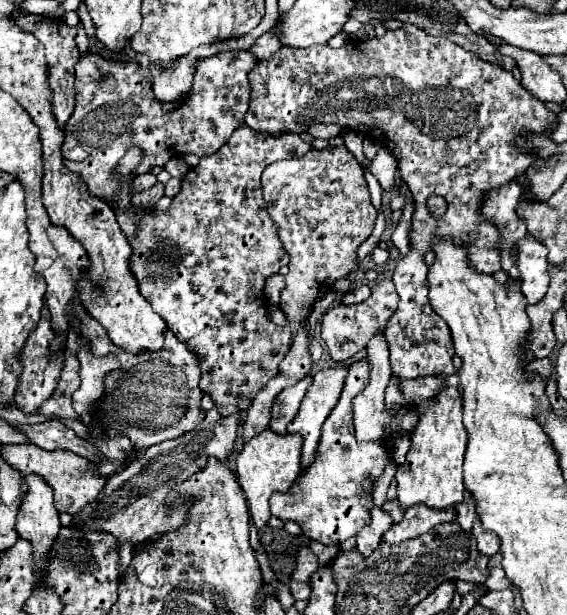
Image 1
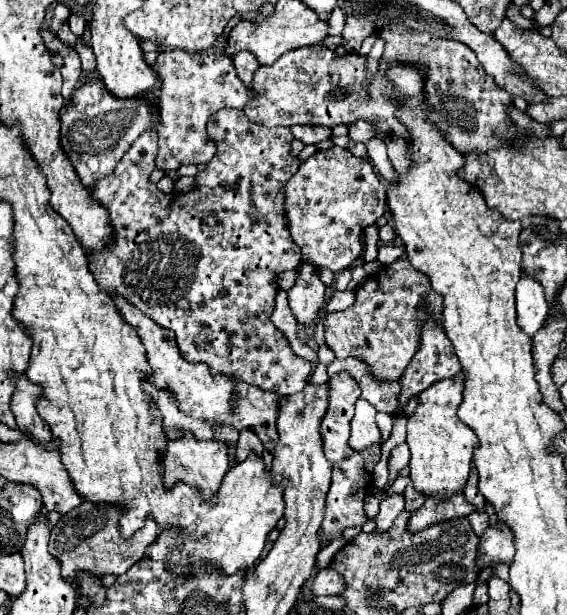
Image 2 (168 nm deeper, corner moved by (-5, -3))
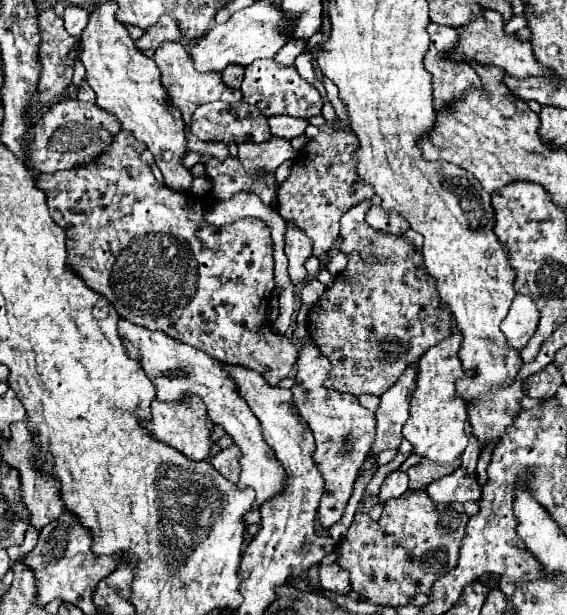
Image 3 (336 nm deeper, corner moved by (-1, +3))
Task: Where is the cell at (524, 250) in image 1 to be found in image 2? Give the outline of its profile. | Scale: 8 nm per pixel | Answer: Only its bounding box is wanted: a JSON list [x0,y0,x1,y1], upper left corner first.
[516,275,548,335]

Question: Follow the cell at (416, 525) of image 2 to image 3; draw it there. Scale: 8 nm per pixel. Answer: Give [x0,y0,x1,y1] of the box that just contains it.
[428,467,480,503]

